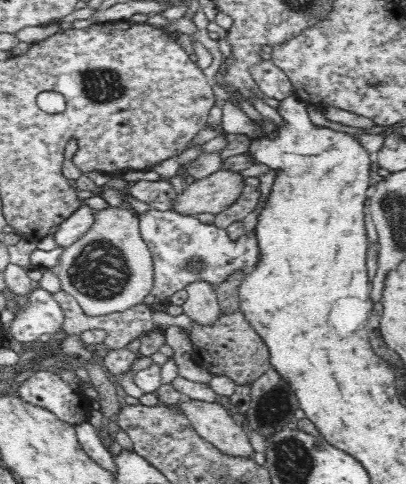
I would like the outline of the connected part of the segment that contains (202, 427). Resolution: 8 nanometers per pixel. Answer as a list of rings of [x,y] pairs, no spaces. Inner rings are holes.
[[[183,397],[178,404],[196,432],[220,452],[235,457],[254,457],[248,435],[220,403]]]

